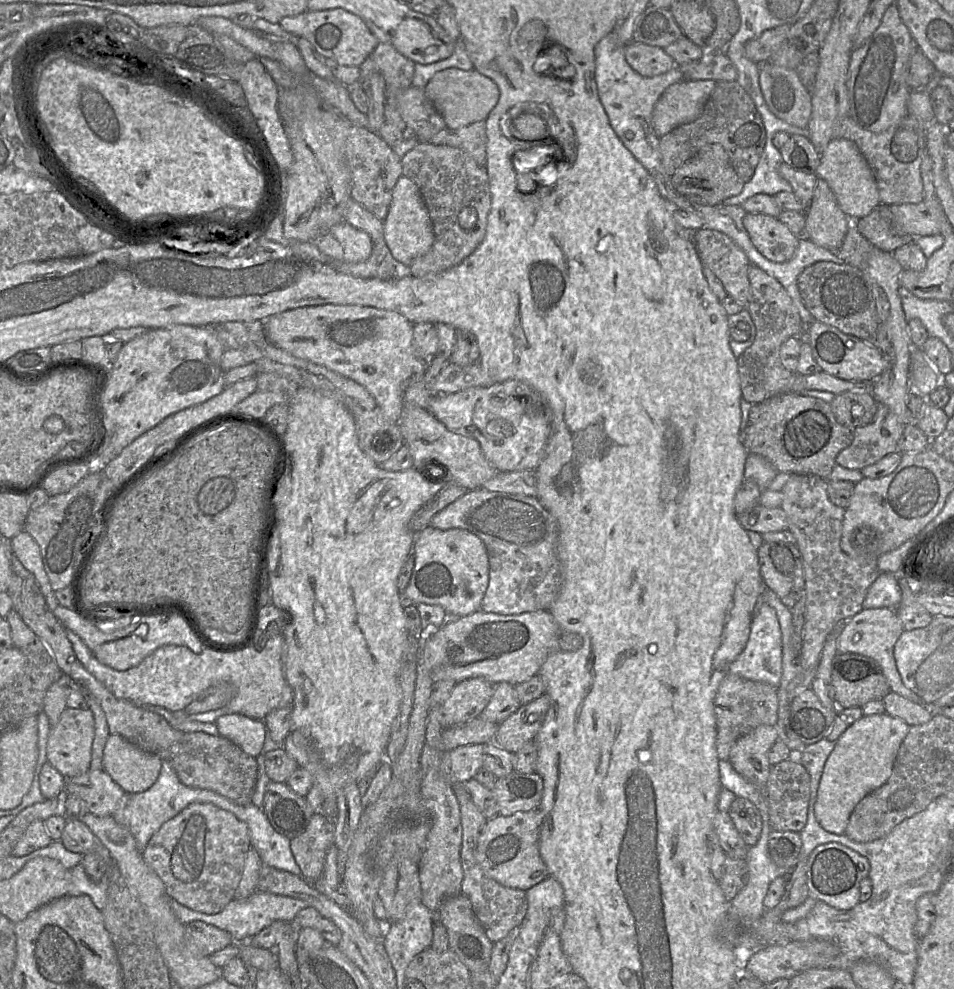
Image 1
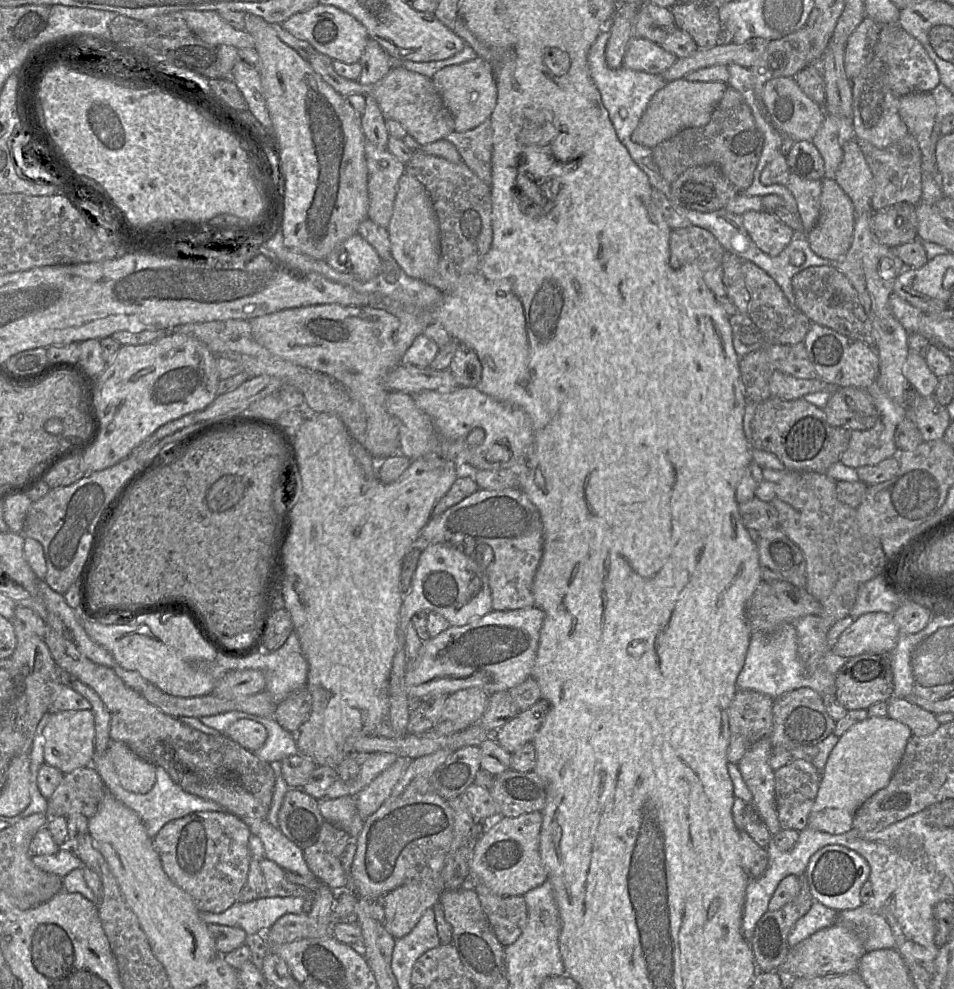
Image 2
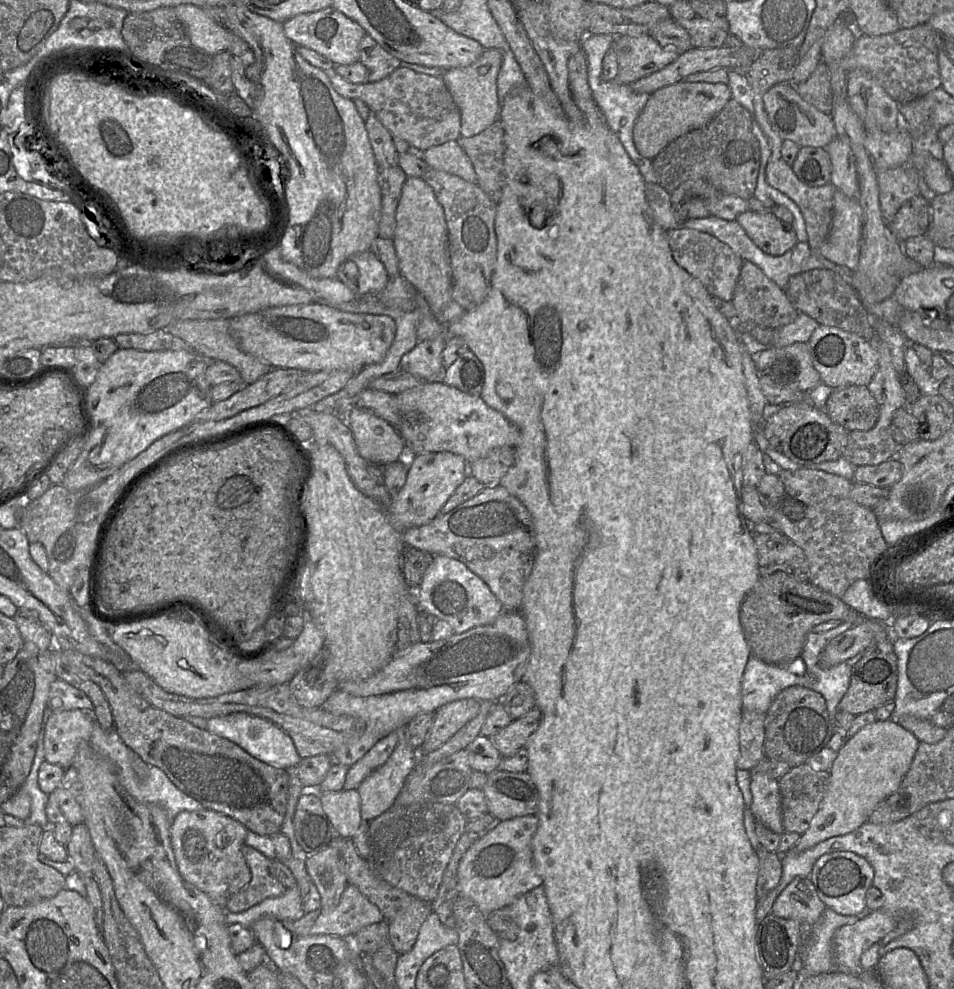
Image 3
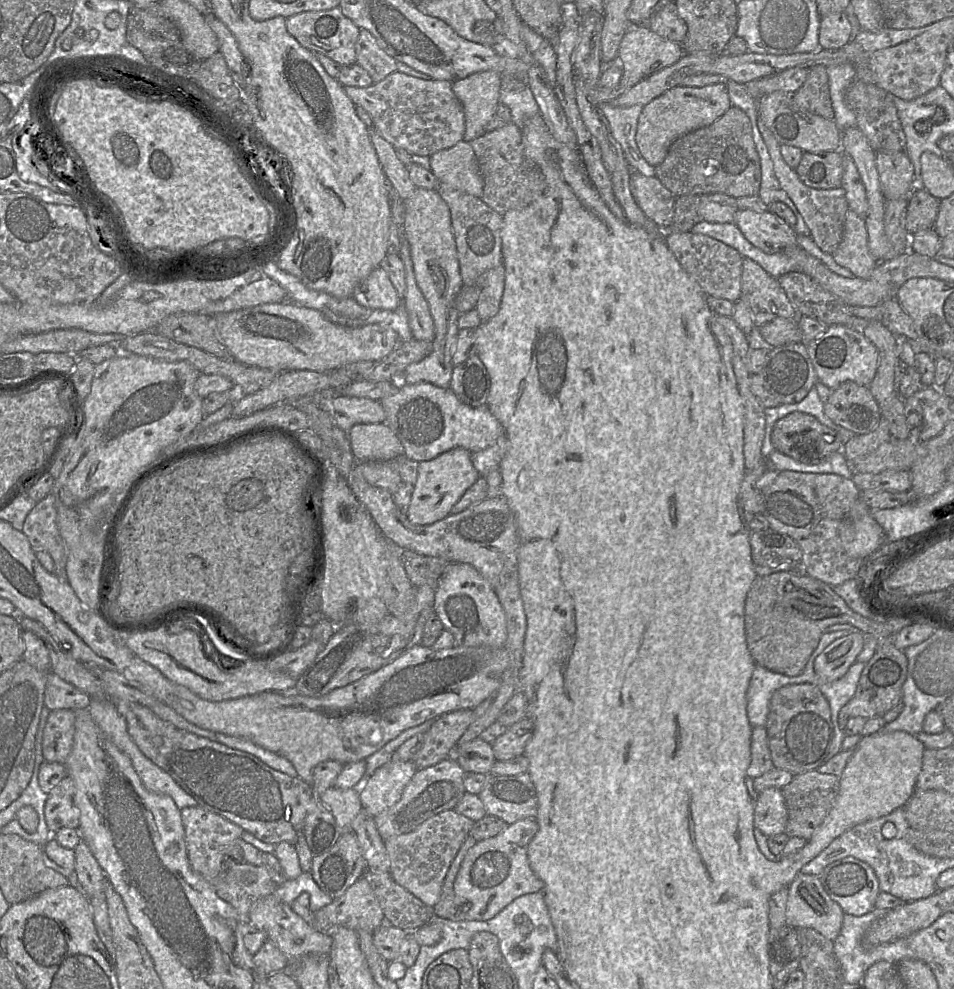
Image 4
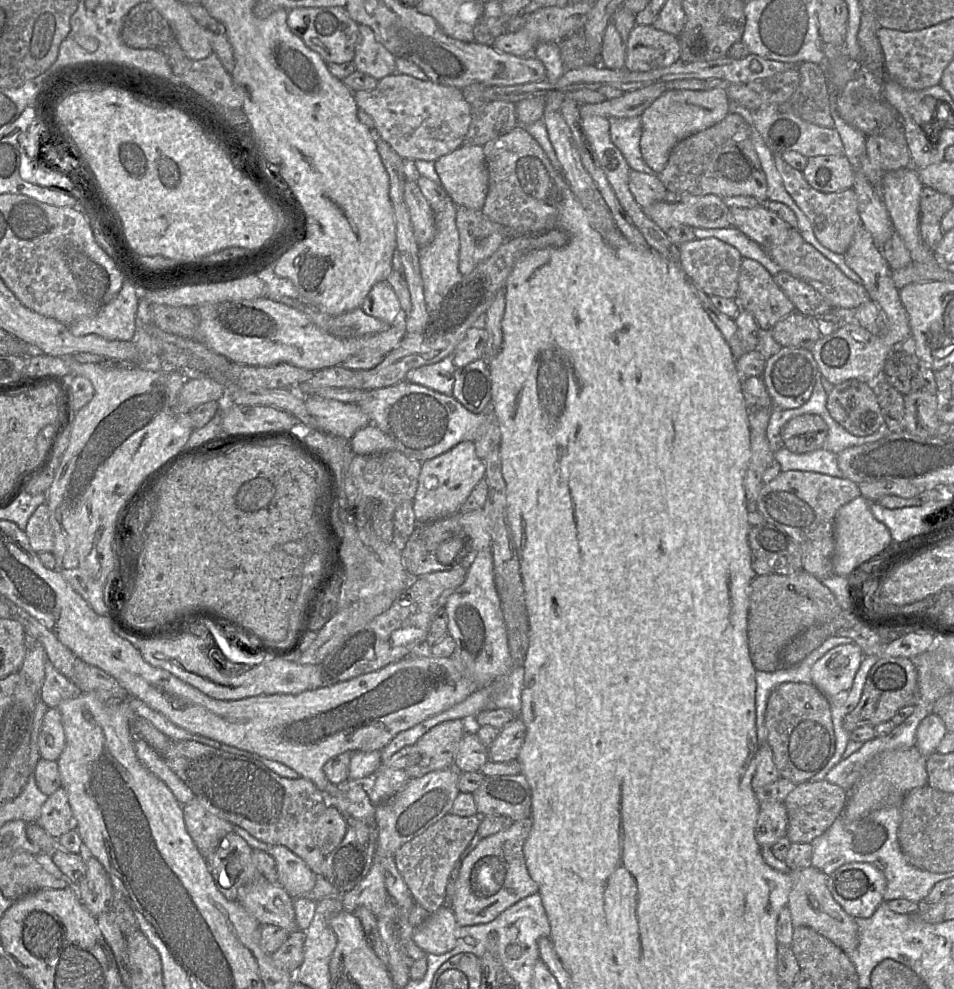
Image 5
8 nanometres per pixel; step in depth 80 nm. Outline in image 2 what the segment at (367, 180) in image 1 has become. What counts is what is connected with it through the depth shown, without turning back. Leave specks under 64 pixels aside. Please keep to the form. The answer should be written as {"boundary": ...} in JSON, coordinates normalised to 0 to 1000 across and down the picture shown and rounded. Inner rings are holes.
{"boundary":[[[383,143],[383,161],[386,176],[386,220],[406,231],[412,216],[413,203],[419,179],[425,175],[425,166],[418,163],[407,150],[399,150]]]}

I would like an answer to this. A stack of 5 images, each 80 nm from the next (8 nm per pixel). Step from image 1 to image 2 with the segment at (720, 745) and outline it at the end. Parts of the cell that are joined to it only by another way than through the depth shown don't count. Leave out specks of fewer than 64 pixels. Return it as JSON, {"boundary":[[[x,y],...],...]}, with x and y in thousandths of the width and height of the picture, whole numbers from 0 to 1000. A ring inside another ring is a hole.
{"boundary":[[[789,698],[773,699],[763,716],[763,770],[773,774],[789,752],[807,743],[810,712],[811,708],[799,701]]]}

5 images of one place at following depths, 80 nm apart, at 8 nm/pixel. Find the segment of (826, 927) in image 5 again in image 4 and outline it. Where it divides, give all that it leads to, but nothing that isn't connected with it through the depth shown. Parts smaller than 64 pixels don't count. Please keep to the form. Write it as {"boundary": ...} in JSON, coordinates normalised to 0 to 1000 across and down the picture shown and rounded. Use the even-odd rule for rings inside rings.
{"boundary":[[[836,883],[825,899],[824,935],[850,938],[874,951],[881,943],[885,922],[866,903],[858,887]]]}

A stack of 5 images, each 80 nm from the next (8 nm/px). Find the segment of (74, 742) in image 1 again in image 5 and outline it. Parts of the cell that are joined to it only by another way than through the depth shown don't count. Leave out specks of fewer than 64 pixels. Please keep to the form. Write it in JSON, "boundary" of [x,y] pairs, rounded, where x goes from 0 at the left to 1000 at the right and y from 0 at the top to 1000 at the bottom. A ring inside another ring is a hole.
{"boundary":[[[51,716],[46,723],[40,745],[40,755],[43,766],[60,769],[68,753],[69,745],[64,722],[60,716]]]}

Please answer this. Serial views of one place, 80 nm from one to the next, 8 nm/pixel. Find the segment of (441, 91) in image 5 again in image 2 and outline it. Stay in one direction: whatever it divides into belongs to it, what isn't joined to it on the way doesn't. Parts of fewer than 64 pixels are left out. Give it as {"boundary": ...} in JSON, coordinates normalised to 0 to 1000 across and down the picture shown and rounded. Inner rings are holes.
{"boundary":[[[330,53],[323,61],[326,68],[353,94],[364,98],[371,95],[390,97],[396,104],[404,121],[417,122],[440,148],[465,141],[476,132],[476,121],[466,108],[460,94],[456,90],[453,80],[420,67],[414,67],[398,82],[382,87],[375,82],[365,81],[349,70],[348,61],[334,53]]]}

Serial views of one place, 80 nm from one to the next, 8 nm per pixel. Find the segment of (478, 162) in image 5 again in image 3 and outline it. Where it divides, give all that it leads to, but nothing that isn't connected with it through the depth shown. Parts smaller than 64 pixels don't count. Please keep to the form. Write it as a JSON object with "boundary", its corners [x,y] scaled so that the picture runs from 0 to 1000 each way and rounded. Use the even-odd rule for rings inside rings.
{"boundary":[[[479,143],[453,148],[443,155],[450,170],[478,177],[493,185],[500,185],[497,169]]]}

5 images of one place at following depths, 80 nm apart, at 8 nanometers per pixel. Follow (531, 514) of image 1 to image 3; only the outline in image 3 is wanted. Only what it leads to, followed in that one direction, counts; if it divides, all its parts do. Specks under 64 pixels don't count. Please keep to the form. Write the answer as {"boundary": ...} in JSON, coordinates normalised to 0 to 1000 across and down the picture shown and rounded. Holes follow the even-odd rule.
{"boundary":[[[522,491],[508,492],[496,504],[485,508],[468,520],[459,520],[447,531],[426,535],[421,539],[426,552],[481,566],[502,582],[527,613],[528,618],[544,618],[548,607],[548,595],[555,583],[561,564],[561,547],[558,523],[544,505],[531,494]]]}

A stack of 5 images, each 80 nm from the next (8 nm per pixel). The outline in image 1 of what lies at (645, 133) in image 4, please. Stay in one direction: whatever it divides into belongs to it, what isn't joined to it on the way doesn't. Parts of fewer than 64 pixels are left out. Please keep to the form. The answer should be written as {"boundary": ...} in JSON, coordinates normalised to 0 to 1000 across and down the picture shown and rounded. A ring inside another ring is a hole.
{"boundary":[[[715,81],[701,87],[683,112],[686,134],[693,140],[709,128],[730,121],[749,86],[748,81]]]}

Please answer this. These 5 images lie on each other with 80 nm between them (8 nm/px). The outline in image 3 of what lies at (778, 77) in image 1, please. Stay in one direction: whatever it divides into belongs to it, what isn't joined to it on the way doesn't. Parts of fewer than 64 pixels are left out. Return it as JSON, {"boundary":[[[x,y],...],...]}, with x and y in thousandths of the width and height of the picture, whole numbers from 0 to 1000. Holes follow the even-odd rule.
{"boundary":[[[828,83],[816,84],[800,98],[801,109],[809,130],[822,142],[829,142],[838,149],[865,150],[877,139],[875,126],[869,115],[843,102]]]}

